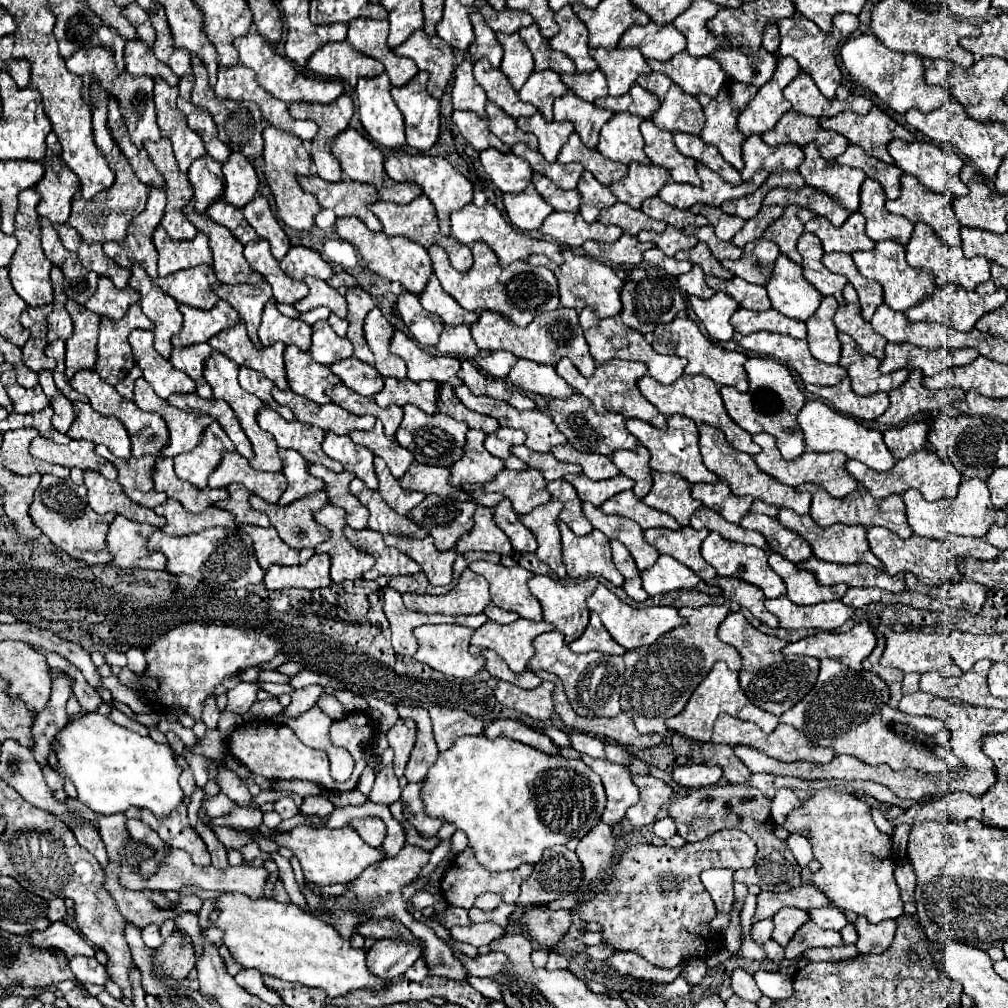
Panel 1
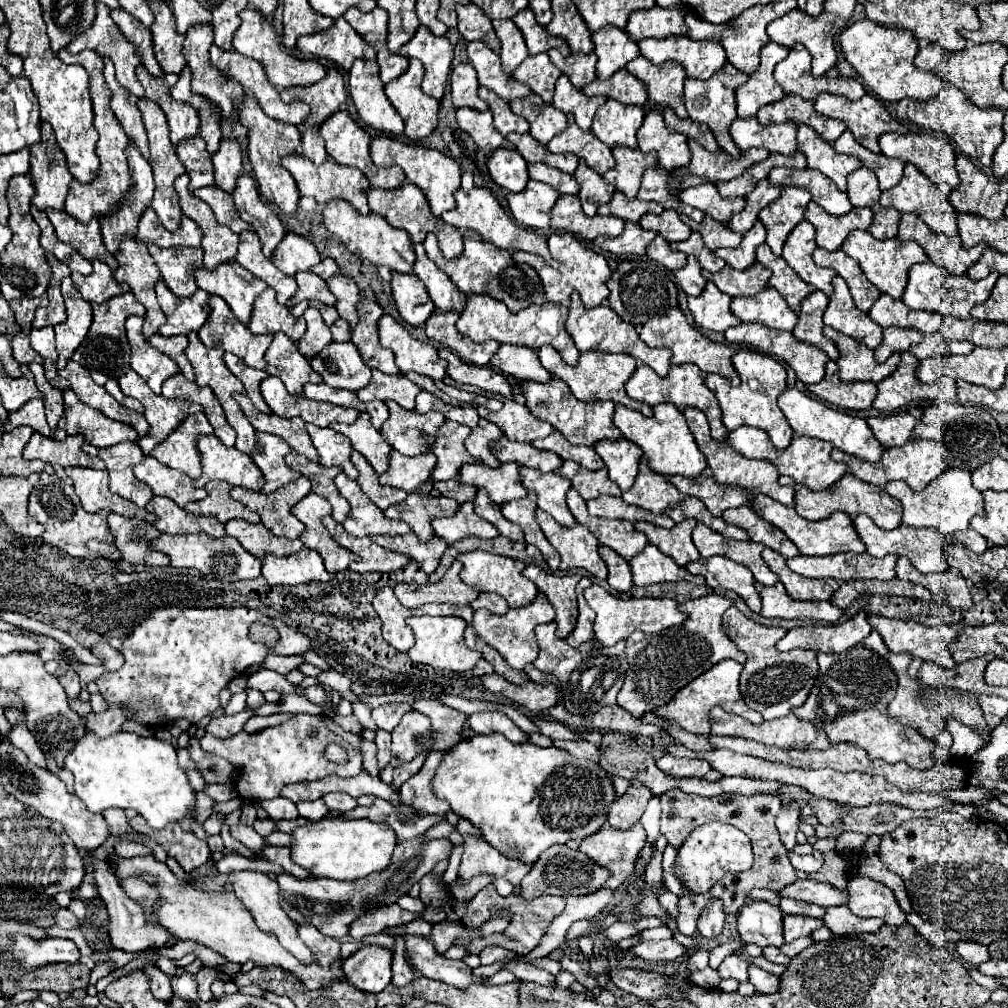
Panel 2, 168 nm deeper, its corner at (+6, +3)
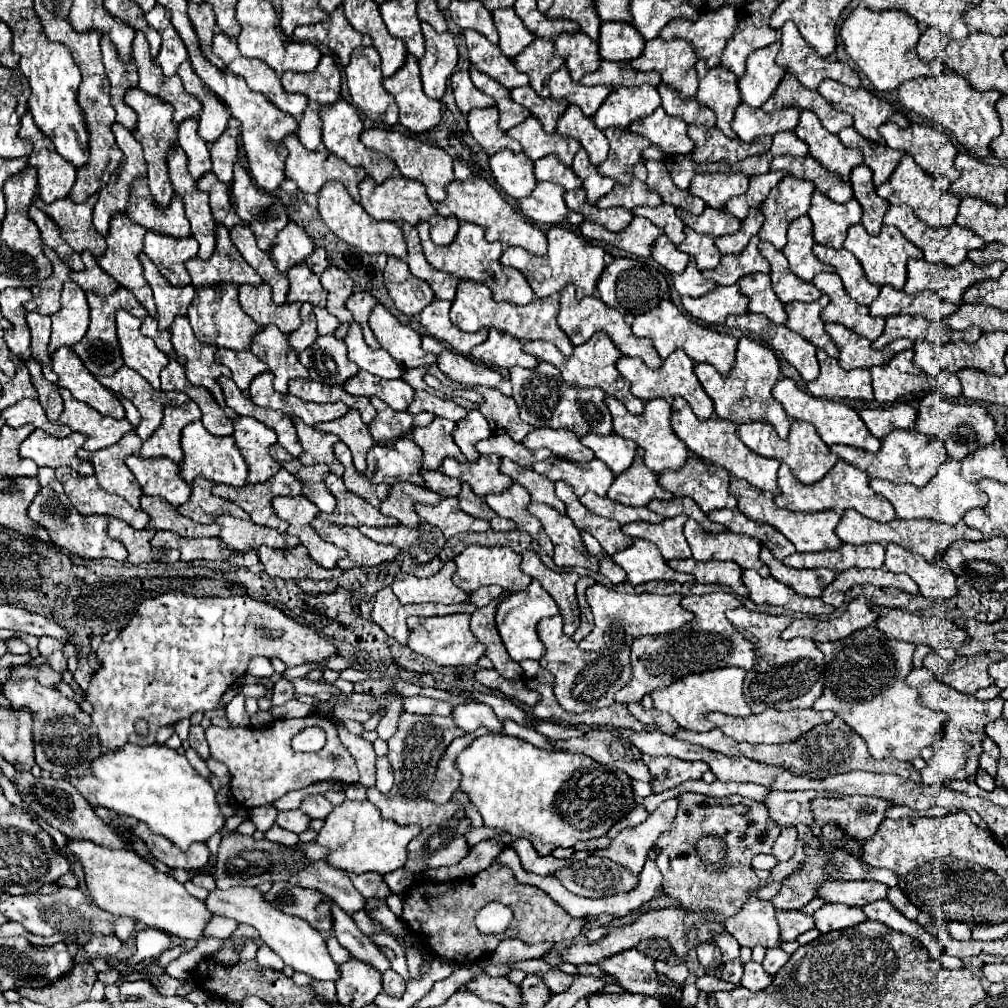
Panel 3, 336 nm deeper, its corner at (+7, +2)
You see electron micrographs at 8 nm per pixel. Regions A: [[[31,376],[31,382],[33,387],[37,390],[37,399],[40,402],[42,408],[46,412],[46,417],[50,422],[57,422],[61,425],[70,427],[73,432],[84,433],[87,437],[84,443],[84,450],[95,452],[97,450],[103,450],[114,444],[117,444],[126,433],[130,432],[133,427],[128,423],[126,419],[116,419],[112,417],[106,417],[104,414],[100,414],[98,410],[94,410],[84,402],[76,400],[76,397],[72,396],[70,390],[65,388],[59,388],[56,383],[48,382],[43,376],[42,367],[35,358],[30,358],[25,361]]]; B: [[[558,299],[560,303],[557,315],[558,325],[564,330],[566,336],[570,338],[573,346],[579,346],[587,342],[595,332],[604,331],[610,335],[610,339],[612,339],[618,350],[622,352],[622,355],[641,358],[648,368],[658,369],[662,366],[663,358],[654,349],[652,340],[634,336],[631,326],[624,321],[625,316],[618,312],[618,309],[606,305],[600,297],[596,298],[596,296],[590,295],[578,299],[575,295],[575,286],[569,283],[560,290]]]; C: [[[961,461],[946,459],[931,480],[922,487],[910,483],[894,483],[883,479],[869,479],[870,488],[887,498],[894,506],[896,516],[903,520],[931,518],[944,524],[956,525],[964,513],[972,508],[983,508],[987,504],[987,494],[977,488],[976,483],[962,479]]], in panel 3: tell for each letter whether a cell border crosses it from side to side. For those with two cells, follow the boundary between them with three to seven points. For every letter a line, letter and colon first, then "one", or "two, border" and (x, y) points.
A: two, border (59, 388), (62, 410), (57, 421)
B: one
C: one

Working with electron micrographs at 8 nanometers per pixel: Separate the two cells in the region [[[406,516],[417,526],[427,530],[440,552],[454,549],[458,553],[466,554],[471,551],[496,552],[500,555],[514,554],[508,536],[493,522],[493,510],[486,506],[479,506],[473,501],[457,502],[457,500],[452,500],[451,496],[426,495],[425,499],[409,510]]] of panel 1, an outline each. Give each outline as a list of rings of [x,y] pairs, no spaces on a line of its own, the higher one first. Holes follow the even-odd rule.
[[[426,495],[418,506],[406,515],[417,526],[427,530],[437,550],[454,549],[459,538],[473,528],[473,515],[478,504],[457,502],[452,497]]]
[[[477,506],[473,515],[473,528],[463,534],[454,548],[458,553],[480,551],[500,555],[513,555],[514,549],[508,536],[493,522],[493,510]]]

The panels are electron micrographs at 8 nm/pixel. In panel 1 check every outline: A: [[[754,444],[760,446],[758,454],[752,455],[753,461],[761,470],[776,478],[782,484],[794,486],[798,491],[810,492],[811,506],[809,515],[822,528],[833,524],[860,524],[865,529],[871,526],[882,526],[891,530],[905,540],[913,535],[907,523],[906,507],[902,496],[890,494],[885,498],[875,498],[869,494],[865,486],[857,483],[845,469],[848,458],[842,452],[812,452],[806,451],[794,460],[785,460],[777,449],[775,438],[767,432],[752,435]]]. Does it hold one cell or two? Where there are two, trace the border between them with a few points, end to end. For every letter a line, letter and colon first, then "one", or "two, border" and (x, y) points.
A: two, border (859, 484), (843, 497), (834, 497), (816, 483), (803, 482), (795, 486)

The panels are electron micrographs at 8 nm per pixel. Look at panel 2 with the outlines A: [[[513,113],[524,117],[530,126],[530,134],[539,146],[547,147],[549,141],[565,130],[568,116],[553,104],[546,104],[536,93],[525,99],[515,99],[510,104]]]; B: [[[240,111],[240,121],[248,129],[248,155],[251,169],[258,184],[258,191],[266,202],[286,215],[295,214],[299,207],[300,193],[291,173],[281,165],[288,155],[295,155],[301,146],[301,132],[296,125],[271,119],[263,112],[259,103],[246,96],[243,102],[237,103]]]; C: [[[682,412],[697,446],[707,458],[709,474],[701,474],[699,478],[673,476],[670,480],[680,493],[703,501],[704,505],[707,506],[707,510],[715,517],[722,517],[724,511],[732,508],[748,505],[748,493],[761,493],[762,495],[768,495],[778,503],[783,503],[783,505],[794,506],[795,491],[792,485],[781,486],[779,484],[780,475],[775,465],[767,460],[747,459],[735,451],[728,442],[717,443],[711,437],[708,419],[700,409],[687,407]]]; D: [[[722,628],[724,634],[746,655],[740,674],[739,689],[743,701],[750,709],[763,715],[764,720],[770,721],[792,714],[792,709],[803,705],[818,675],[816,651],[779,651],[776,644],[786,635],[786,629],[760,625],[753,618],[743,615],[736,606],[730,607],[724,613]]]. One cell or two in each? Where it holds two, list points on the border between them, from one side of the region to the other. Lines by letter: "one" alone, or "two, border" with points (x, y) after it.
A: one
B: one
C: two, border (708, 474), (719, 484), (745, 488), (749, 492)
D: one

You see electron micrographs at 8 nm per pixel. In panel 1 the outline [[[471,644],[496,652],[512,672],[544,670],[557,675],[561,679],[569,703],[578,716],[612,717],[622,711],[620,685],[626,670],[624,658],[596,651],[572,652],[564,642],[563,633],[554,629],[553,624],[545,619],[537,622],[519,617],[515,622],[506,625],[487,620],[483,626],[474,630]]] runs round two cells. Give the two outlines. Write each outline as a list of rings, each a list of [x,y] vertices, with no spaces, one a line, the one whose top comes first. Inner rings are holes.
[[[519,617],[510,624],[498,624],[487,620],[474,630],[470,645],[496,652],[512,672],[521,673],[528,669],[529,661],[535,655],[533,640],[545,632],[553,631],[550,622],[540,622]]]
[[[556,629],[536,636],[533,646],[535,655],[529,661],[528,670],[544,670],[557,675],[561,679],[569,703],[578,716],[612,717],[621,713],[620,685],[626,670],[624,658],[596,651],[572,652],[564,642],[563,633]]]

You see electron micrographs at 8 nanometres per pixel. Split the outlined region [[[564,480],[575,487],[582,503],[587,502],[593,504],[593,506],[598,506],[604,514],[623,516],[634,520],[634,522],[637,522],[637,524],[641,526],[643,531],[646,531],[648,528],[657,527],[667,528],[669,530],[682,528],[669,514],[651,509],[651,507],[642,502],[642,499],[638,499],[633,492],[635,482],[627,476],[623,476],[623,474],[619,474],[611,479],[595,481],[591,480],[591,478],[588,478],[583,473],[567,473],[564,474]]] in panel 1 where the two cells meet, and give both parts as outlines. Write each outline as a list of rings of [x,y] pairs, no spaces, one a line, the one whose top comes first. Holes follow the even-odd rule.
[[[564,474],[564,480],[569,482],[582,503],[591,503],[593,506],[601,506],[605,500],[620,494],[625,490],[633,489],[635,482],[623,474],[619,474],[607,480],[591,480],[585,474]]]
[[[633,489],[615,494],[612,498],[605,500],[598,508],[604,514],[623,516],[634,520],[641,526],[643,531],[657,527],[669,530],[682,528],[669,514],[651,509],[647,504],[644,504],[642,499],[635,496]]]

